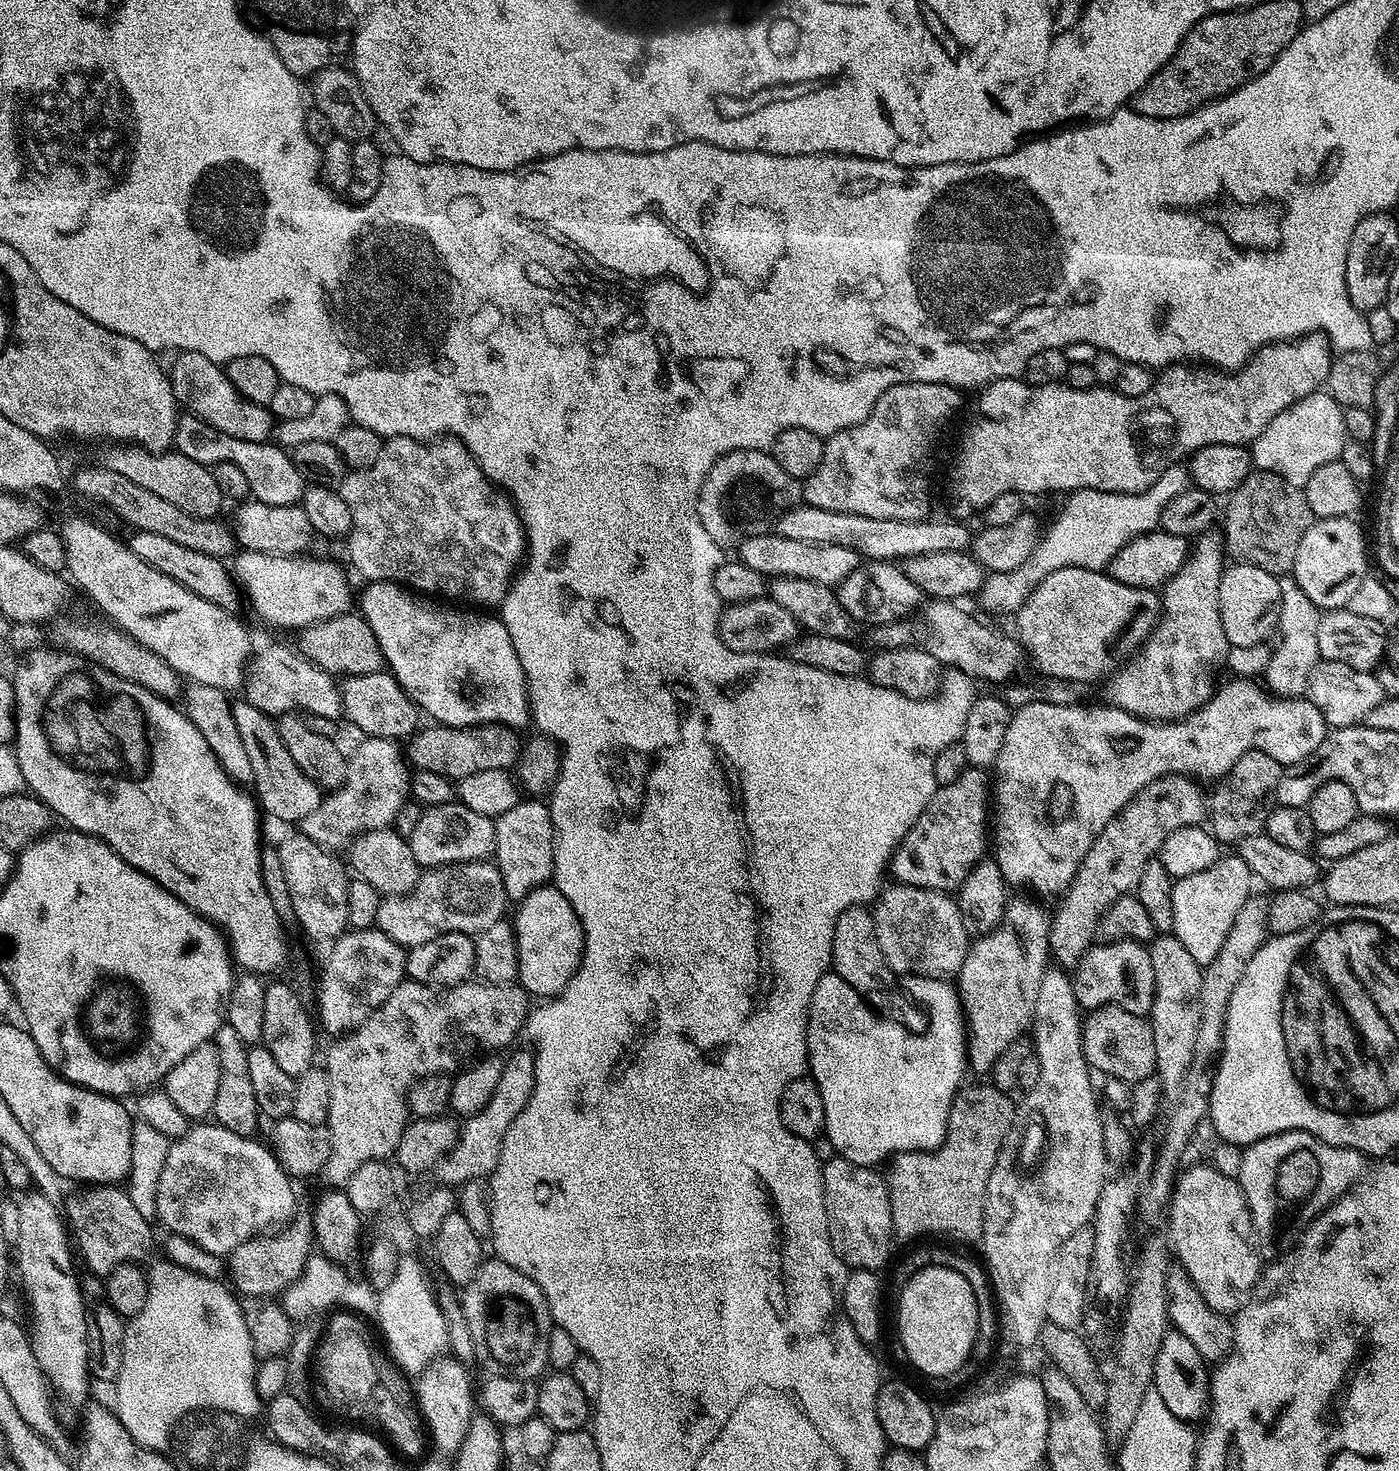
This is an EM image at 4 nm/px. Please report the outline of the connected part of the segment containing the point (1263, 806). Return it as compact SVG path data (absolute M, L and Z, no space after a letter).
M1244 752L1238 762L1220 777L1216 788L1210 792L1208 810L1210 813L1210 831L1221 845L1239 845L1241 840L1263 833L1268 813L1274 807L1274 797L1278 790L1278 778L1282 778L1284 768L1270 754Z

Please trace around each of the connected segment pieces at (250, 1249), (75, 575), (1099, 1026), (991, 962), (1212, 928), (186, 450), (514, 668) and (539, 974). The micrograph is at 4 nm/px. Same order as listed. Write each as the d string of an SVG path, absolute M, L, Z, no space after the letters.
M300 1214L279 1230L242 1242L242 1246L229 1252L226 1257L226 1276L228 1274L231 1287L241 1297L276 1298L302 1274L308 1257L313 1255L313 1252L312 1221L307 1215Z
M84 516L66 517L58 524L58 531L66 550L66 572L71 583L75 587L77 584L101 608L99 611L111 623L154 654L158 654L158 658L166 661L177 676L189 676L193 685L231 690L236 687L239 689L245 683L246 669L254 646L252 648L252 636L248 633L247 626L238 617L232 616L236 614L194 594L194 590L186 590L186 586L174 582L174 578L166 578L162 570L154 570L150 562L142 562L142 558L138 558L138 554L134 554L123 539L111 536L106 529L99 528L94 521L87 520Z
M1107 1004L1105 1008L1091 1009L1083 1017L1082 1023L1084 1061L1089 1069L1097 1073L1100 1071L1104 1078L1113 1076L1124 1079L1130 1085L1155 1073L1154 1034L1151 1023L1145 1017L1130 1014L1130 1010L1120 1008L1117 1004Z
M1013 899L1004 911L1004 921L992 932L971 941L966 958L960 967L958 991L968 1030L968 1067L973 1073L991 1073L994 1062L998 1062L998 1054L1002 1054L1002 1050L1006 1050L1010 1042L1029 1031L1034 1014L1034 1002L1038 998L1038 985L1042 982L1042 974L1050 966L1050 916L1049 913L1044 913L1042 905L1035 904L1040 902L1032 900Z
M1238 854L1221 855L1214 866L1173 883L1174 926L1171 935L1186 946L1194 962L1202 966L1214 962L1218 950L1222 950L1222 942L1226 942L1226 934L1230 934L1230 926L1234 926L1234 917L1242 910L1242 902L1253 895L1252 884L1254 877L1250 866L1246 866Z
M184 414L176 421L175 451L186 458L194 458L199 464L214 465L222 462L234 462L242 474L246 474L251 499L266 506L299 505L304 498L306 481L303 474L294 466L291 455L275 442L246 442L242 438L232 438L210 426L199 416Z
M373 580L363 586L364 593L358 596L358 612L369 623L377 638L387 671L400 683L402 690L425 717L433 716L437 725L446 728L503 724L505 728L520 730L524 723L529 723L528 683L522 662L518 662L518 650L514 650L514 642L510 642L510 634L499 615L487 616L484 610L449 606L393 584L391 580Z
M545 886L535 888L525 900L519 901L515 908L519 987L532 998L560 995L584 957L584 931L578 914L574 914L574 906L566 902L566 894L559 892L556 887Z

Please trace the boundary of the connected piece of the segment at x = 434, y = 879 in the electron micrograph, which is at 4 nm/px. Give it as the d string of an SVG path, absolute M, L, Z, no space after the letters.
M475 860L465 864L447 864L444 868L421 871L420 880L407 896L381 899L375 927L407 950L414 946L422 946L422 942L430 942L430 938L438 938L438 934L451 932L475 934L486 930L486 926L494 926L494 922L498 922L505 915L504 907L509 907L509 904L508 895L502 886L502 874L496 869L495 863Z

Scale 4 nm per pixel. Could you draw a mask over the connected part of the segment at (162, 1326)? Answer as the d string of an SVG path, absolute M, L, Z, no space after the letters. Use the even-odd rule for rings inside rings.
M160 1258L153 1268L147 1269L147 1273L146 1306L127 1321L124 1329L122 1370L114 1381L114 1411L134 1442L155 1452L167 1453L172 1429L186 1414L209 1410L228 1412L237 1418L259 1414L262 1399L255 1386L258 1357L252 1345L249 1317L244 1317L237 1293L223 1279L203 1277L167 1258ZM168 1276L188 1276L188 1280L176 1280L176 1344L168 1344ZM168 1360L172 1360L172 1372L176 1372L176 1376L172 1376L172 1380L176 1380L176 1392L168 1392Z

